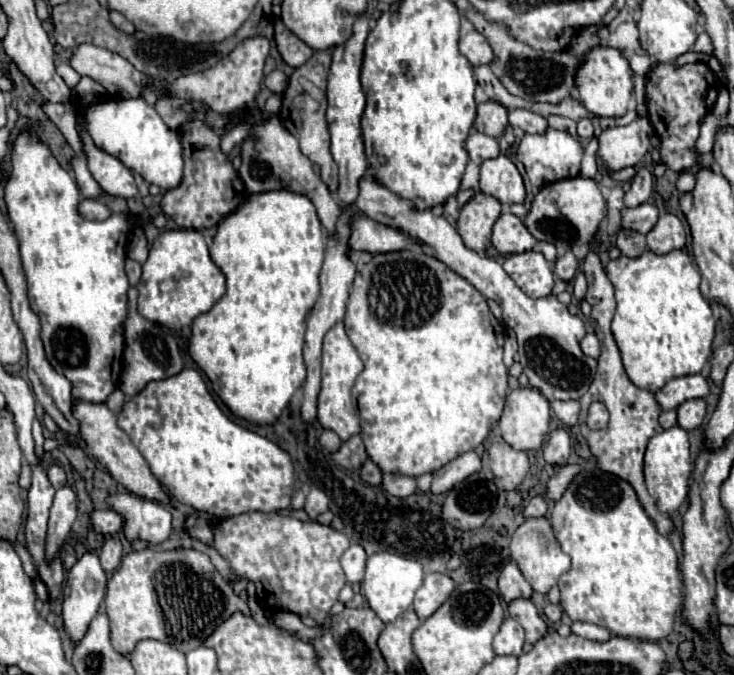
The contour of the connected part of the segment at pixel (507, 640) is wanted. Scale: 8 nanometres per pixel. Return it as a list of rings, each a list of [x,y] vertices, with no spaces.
[[[507,618],[501,624],[501,630],[497,632],[495,640],[493,640],[493,648],[497,654],[511,654],[511,656],[519,656],[523,650],[523,640],[525,640],[525,632],[523,628],[513,620]]]

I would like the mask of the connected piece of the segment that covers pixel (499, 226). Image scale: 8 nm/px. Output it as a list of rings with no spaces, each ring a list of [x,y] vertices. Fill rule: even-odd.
[[[505,212],[493,226],[491,242],[501,254],[519,254],[531,250],[537,240],[529,234],[521,218],[511,212]]]

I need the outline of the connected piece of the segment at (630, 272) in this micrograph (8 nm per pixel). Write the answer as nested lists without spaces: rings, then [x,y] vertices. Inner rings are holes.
[[[647,250],[639,258],[619,256],[617,260],[611,260],[605,266],[605,272],[615,288],[615,300],[617,300],[617,312],[615,312],[611,330],[621,350],[623,366],[625,366],[629,380],[637,388],[657,392],[673,378],[687,376],[687,374],[699,374],[713,352],[715,318],[713,318],[711,304],[703,300],[699,292],[701,274],[697,266],[693,266],[689,254],[685,254],[683,250],[673,250],[665,256],[659,256]]]

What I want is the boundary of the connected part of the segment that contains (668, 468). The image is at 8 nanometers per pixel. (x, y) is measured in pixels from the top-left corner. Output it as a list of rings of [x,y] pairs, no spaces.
[[[673,426],[669,430],[663,430],[661,434],[655,434],[645,450],[645,484],[649,494],[655,498],[659,510],[663,514],[675,512],[683,500],[687,498],[687,480],[691,474],[691,450],[689,450],[689,436],[681,426]]]

